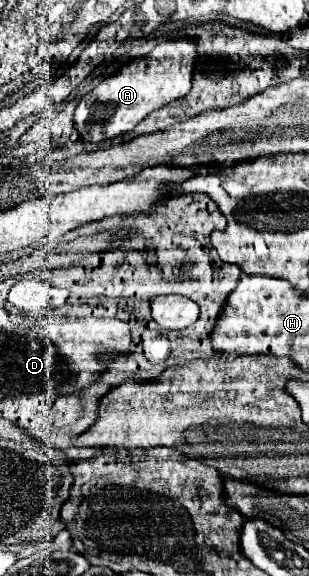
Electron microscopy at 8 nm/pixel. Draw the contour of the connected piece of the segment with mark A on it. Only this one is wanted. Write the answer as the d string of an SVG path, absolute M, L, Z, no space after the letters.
M193 38L175 40L175 58L159 58L151 68L129 62L115 74L99 82L77 106L73 122L79 132L79 138L87 144L101 144L113 140L115 136L131 132L149 112L163 108L165 104L179 100L189 94L191 78L195 74L195 50L197 44Z

